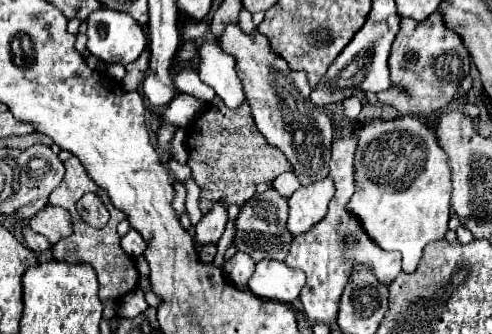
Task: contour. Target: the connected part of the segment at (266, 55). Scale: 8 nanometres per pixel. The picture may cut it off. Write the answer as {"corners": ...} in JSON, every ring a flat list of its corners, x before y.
{"corners":[[239,25,225,27,219,39,219,47,237,61,235,71,243,83,243,91,247,103,251,105,257,129,269,143,285,153,301,185,323,181,329,173,327,163,331,159,333,127,331,119,311,103,311,89,305,73,301,75,301,71,291,71,285,59,281,59,281,55,269,47,269,39,265,39,265,35,255,33,251,37,241,31]]}

